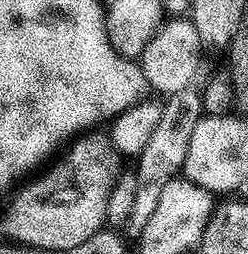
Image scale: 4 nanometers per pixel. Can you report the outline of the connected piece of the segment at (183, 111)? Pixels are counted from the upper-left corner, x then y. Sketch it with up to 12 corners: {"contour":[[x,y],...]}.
{"contour":[[187,90],[165,105],[136,160],[138,190],[124,224],[141,237],[168,182],[186,166],[204,115]]}

